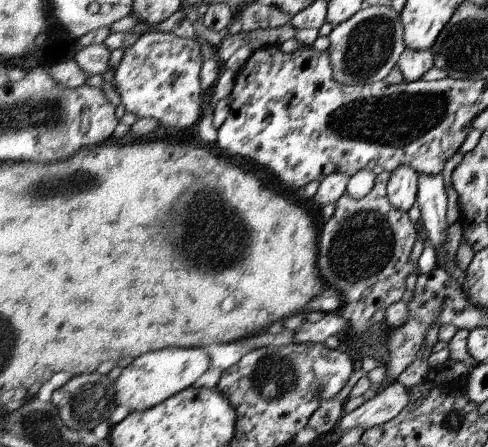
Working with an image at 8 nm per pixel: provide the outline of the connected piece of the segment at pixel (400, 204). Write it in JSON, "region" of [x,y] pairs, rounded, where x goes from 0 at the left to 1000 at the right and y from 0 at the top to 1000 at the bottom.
{"region":[[[840,369],[816,371],[793,409],[793,438],[801,461],[834,474],[855,450],[859,387]]]}

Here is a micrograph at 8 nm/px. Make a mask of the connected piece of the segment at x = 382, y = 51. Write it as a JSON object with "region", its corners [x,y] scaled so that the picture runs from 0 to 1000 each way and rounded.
{"region":[[[787,11],[746,13],[713,47],[684,60],[672,81],[676,105],[670,116],[678,132],[686,179],[701,190],[746,190],[791,177],[832,107],[826,78],[828,63],[820,29],[811,22]]]}

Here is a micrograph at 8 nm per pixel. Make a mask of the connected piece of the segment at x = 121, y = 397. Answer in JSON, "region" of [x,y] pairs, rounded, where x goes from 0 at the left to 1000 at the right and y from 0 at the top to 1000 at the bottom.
{"region":[[[336,779],[324,787],[303,787],[258,819],[246,843],[236,850],[240,908],[262,908],[268,922],[314,913],[365,877],[393,866],[393,859],[426,830],[428,808],[422,779]]]}

